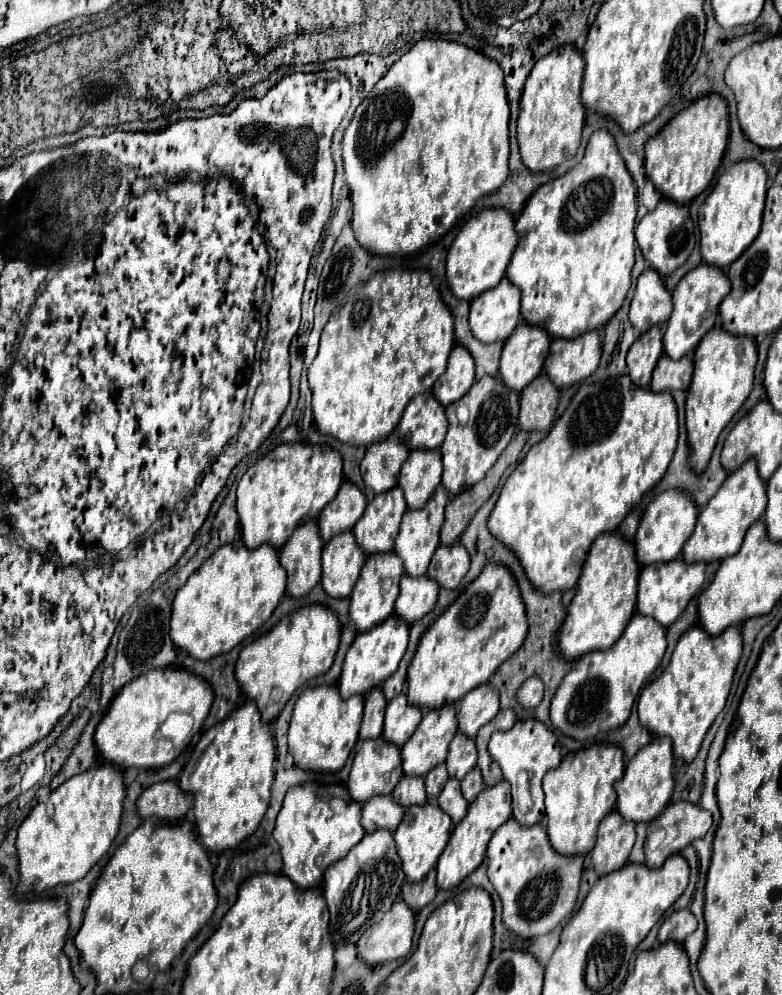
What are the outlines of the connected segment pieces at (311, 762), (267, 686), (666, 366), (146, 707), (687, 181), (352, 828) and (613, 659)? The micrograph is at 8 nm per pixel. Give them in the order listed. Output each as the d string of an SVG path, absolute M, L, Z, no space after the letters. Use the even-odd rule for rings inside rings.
M319 685L305 689L295 703L289 725L289 747L295 765L303 767L305 771L323 771L323 773L339 771L357 743L361 715L363 715L361 695L341 699L335 685Z
M307 605L307 607L299 609L299 611L283 617L269 633L261 635L257 641L247 645L239 653L239 659L237 659L237 665L235 665L235 679L237 679L243 695L257 703L257 707L265 715L265 723L271 723L271 719L275 719L279 715L279 711L285 707L289 697L305 681L329 671L329 667L333 665L335 653L337 653L339 633L341 633L341 625L339 625L337 615L331 609L327 609L323 605Z
M663 355L663 359L659 359L653 371L651 391L673 391L673 389L687 391L691 385L691 375L693 375L693 361L689 357L673 361L667 355Z
M173 667L147 671L139 675L139 679L127 683L127 687L123 687L115 695L107 713L103 715L103 721L97 725L95 745L101 757L119 769L165 767L181 753L181 749L175 749L167 739L155 739L155 731L159 729L159 725L167 719L171 711L181 711L193 715L195 719L193 727L197 727L199 733L211 709L211 703L213 703L213 691L209 683L203 681L201 677Z
M709 93L677 113L651 141L645 143L645 171L655 189L669 201L689 205L701 195L721 165L729 137L727 103L719 93Z
M293 785L277 815L273 837L281 847L283 873L297 887L317 887L323 881L323 871L343 859L355 847L365 831L361 827L361 803L355 803L341 785Z
M633 615L613 647L591 651L575 661L575 669L565 675L559 691L555 691L551 699L551 723L563 735L577 741L589 741L601 731L625 725L639 691L649 683L661 663L665 647L665 629L651 617Z

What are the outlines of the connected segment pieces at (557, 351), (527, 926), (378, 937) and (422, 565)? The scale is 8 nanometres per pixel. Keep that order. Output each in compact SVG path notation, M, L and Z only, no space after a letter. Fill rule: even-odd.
M597 331L579 335L579 339L553 339L545 363L545 373L555 387L565 389L587 379L599 365L601 339Z
M515 819L503 823L487 847L489 879L503 903L503 923L521 937L547 935L555 925L571 915L583 873L583 857L565 857L551 849L541 823L521 827Z
M397 899L381 921L371 925L357 941L357 953L367 965L383 965L407 957L413 945L415 913Z
M439 487L423 509L407 511L407 515L403 515L401 531L399 531L397 541L395 541L395 553L401 557L405 573L409 577L425 575L425 571L429 567L429 561L431 561L435 549L439 547L439 529L441 529L441 523L443 523L445 505L447 505L447 491L443 487Z

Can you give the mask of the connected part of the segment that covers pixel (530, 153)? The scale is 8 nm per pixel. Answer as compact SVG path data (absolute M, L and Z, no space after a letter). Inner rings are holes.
M563 45L551 55L545 55L535 63L527 77L525 91L521 95L521 111L517 119L517 143L523 163L535 171L551 171L567 159L573 159L585 121L585 107L581 103L581 81L583 81L583 57L575 45Z

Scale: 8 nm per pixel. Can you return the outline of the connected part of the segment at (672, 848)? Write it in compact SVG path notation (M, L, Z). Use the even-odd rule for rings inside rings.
M679 801L679 803L673 803L669 805L663 813L661 813L661 819L657 817L655 821L649 823L649 829L647 829L647 837L644 845L645 851L645 865L647 867L661 867L665 863L665 859L677 851L681 851L683 847L687 847L693 839L699 839L699 837L705 837L705 833L709 831L713 819L711 819L711 813L689 803L689 801Z

